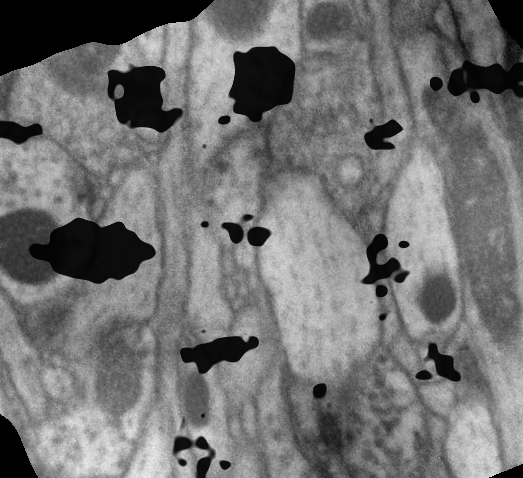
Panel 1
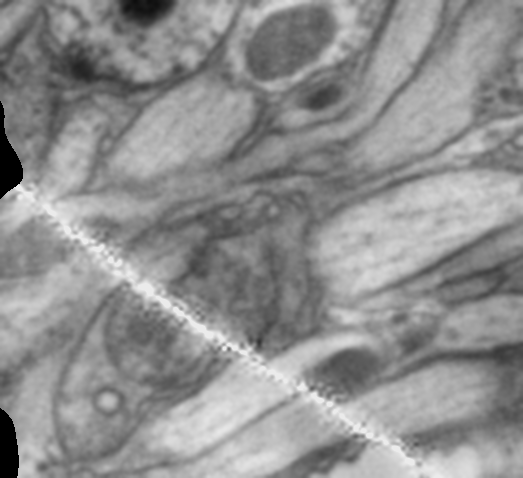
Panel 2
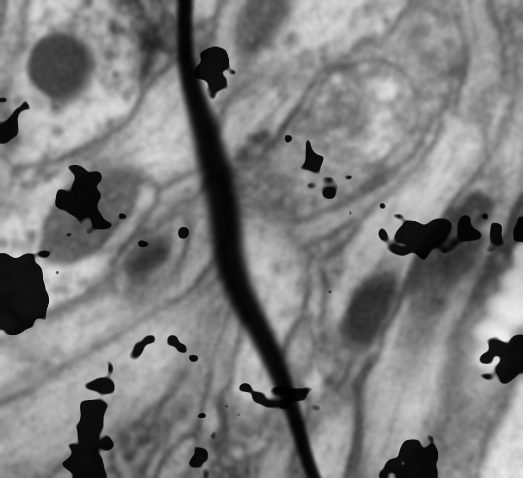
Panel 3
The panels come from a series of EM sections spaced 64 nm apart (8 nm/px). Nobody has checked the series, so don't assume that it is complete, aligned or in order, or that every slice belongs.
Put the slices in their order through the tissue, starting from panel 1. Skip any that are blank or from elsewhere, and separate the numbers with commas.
1, 3, 2

